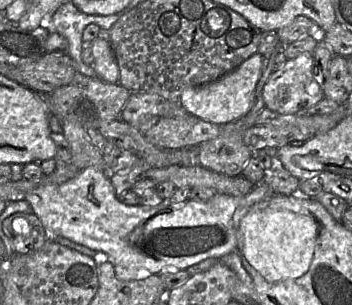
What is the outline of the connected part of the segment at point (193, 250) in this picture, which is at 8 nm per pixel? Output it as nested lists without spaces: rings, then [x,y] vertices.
[[[93,166],[87,167],[82,169],[75,178],[69,180],[66,183],[60,185],[40,185],[36,187],[26,195],[25,200],[31,205],[33,213],[37,215],[37,217],[41,220],[44,228],[47,230],[48,233],[52,233],[53,235],[64,236],[75,243],[86,246],[96,251],[97,253],[103,253],[107,255],[108,260],[110,260],[114,265],[116,276],[123,281],[145,279],[151,275],[159,275],[160,273],[186,270],[190,266],[198,264],[203,260],[209,258],[219,259],[231,252],[236,251],[237,229],[233,224],[233,215],[235,213],[235,210],[237,208],[252,207],[253,205],[270,199],[272,196],[275,195],[273,189],[265,182],[262,182],[257,183],[256,186],[254,186],[249,193],[243,196],[232,196],[228,194],[216,193],[211,199],[204,202],[188,199],[187,201],[180,203],[170,203],[169,201],[163,201],[163,203],[154,207],[142,206],[139,204],[131,206],[123,204],[118,200],[114,188],[109,180],[109,176],[110,173],[108,173],[107,169],[105,172],[104,170]]]

